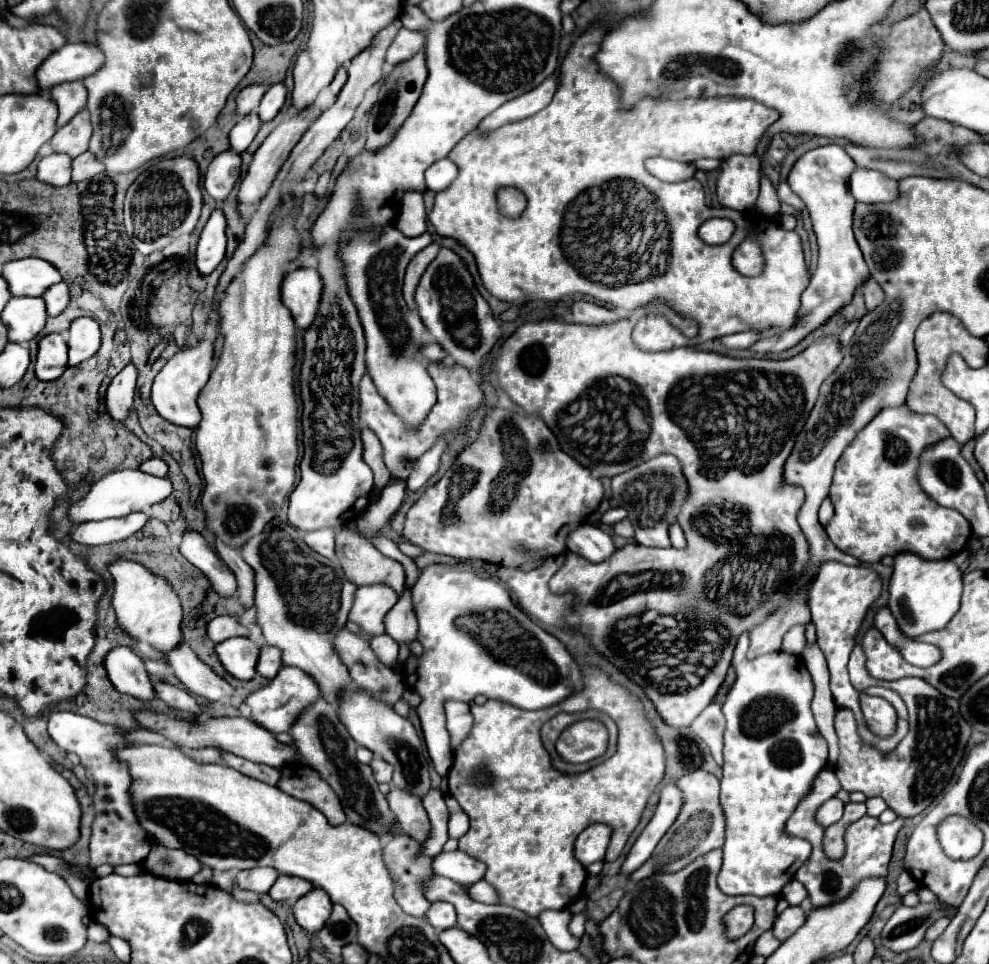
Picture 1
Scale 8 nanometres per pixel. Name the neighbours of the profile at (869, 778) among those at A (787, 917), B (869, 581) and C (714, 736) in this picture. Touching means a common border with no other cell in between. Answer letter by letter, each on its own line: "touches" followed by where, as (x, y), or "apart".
A: apart
B: touches (856, 725)
C: apart

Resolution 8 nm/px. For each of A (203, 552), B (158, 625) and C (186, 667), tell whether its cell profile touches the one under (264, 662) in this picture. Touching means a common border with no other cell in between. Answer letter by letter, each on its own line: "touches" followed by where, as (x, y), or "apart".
A: apart
B: apart
C: apart

